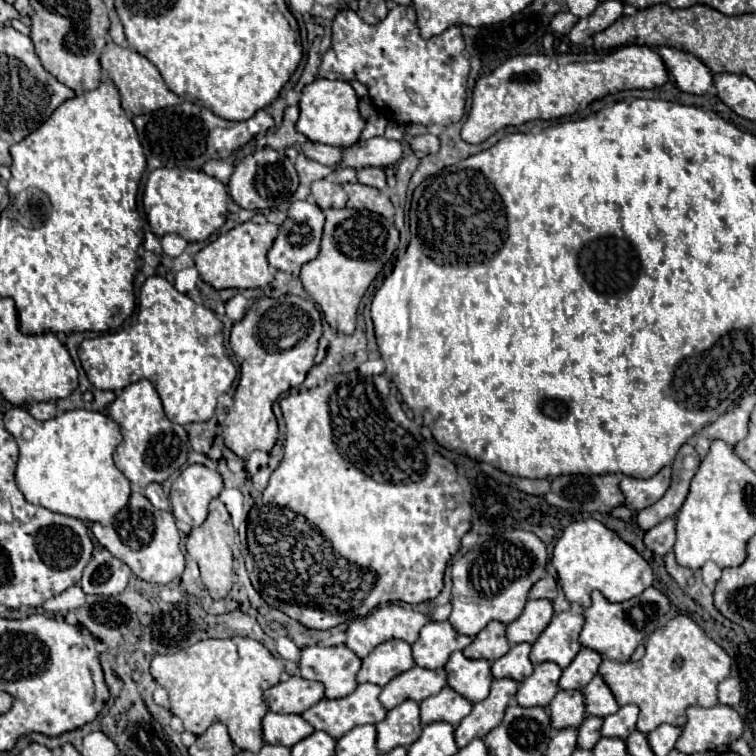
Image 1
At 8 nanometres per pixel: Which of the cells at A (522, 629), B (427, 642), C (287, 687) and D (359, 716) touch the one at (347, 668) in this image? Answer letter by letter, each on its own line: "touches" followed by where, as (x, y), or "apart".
A: apart
B: apart
C: touches (313, 680)
D: touches (342, 697)

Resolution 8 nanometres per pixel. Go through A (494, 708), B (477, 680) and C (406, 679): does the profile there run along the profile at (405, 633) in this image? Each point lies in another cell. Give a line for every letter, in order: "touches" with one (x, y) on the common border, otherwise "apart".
A: apart
B: apart
C: apart

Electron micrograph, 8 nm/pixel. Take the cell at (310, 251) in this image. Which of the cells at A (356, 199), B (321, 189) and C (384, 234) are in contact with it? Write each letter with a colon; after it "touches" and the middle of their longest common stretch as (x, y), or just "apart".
A: apart
B: touches (316, 204)
C: touches (318, 251)

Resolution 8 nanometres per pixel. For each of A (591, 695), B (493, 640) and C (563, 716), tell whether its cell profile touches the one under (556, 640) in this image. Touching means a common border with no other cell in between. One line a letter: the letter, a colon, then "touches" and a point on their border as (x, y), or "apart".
A: apart
B: apart
C: apart

